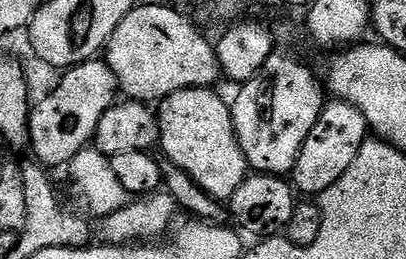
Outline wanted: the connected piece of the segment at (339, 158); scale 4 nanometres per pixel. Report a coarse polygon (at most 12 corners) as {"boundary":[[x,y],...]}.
{"boundary":[[330,99],[291,173],[294,189],[319,198],[347,174],[369,124]]}

